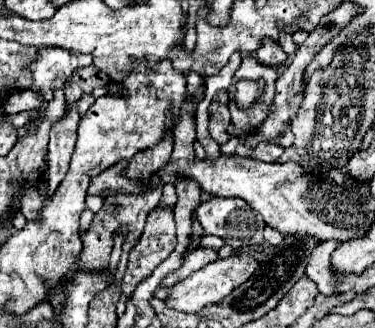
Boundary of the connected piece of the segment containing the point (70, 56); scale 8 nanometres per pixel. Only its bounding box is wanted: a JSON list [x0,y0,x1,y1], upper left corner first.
[33,47,91,101]

